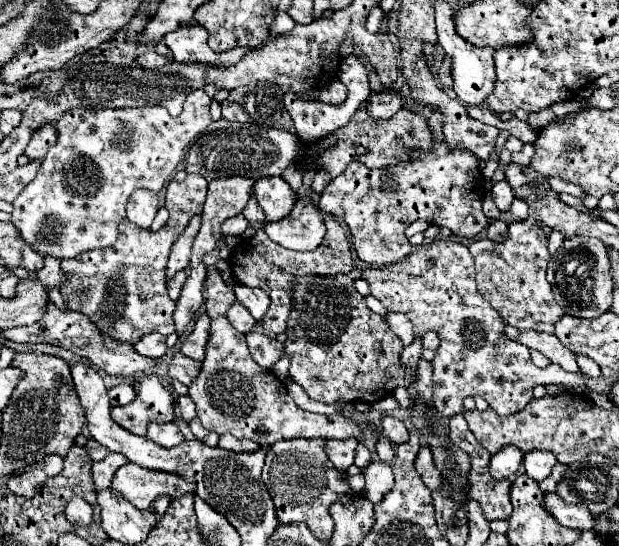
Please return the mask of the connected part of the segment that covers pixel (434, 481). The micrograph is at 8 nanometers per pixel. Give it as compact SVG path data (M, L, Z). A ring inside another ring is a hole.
M422 447L422 449L418 451L418 457L416 457L416 471L420 473L420 477L422 477L422 481L426 483L428 489L432 489L432 491L442 489L444 483L442 483L440 473L438 473L436 467L434 467L432 453L430 453L428 447Z

